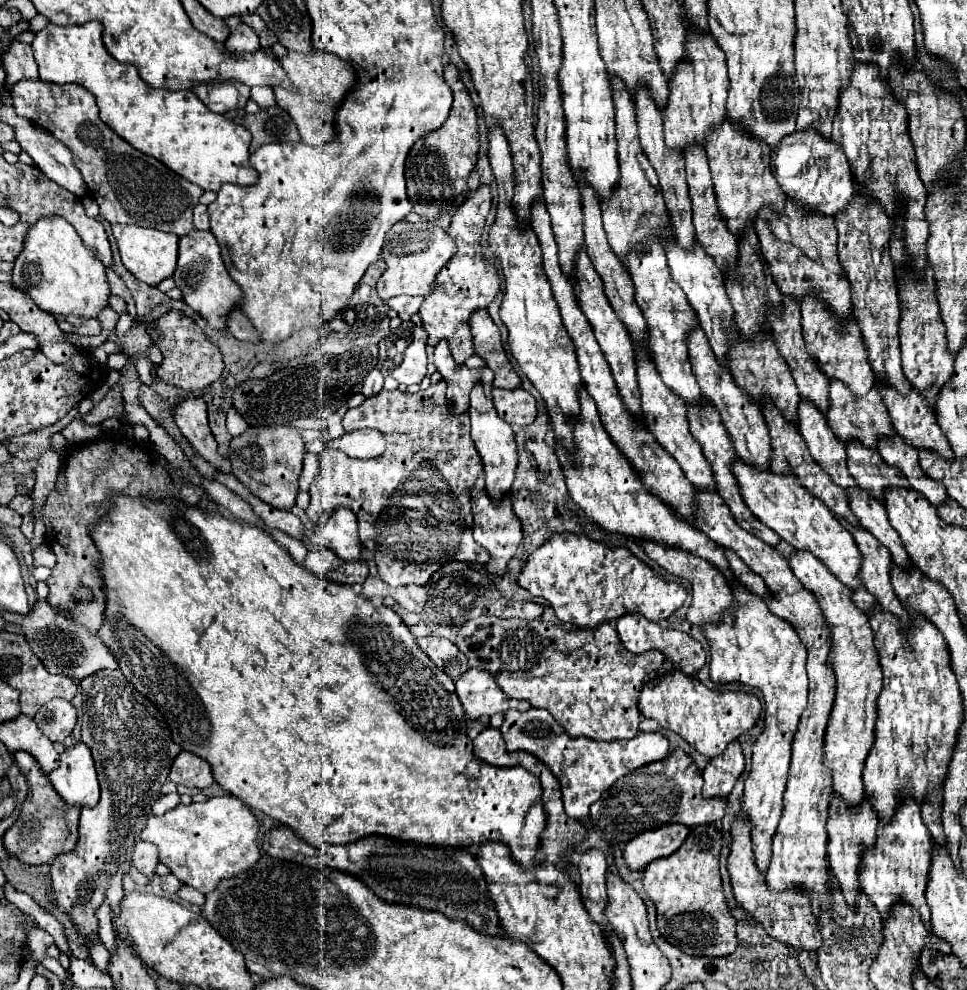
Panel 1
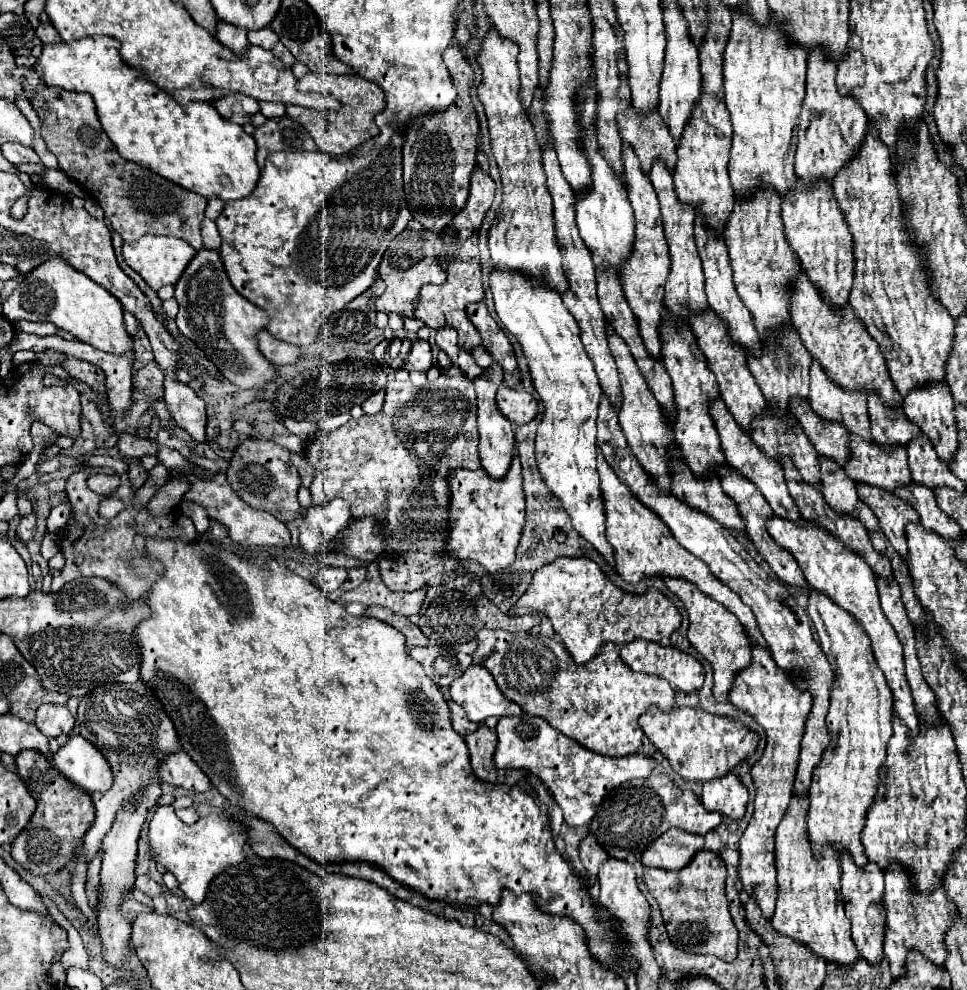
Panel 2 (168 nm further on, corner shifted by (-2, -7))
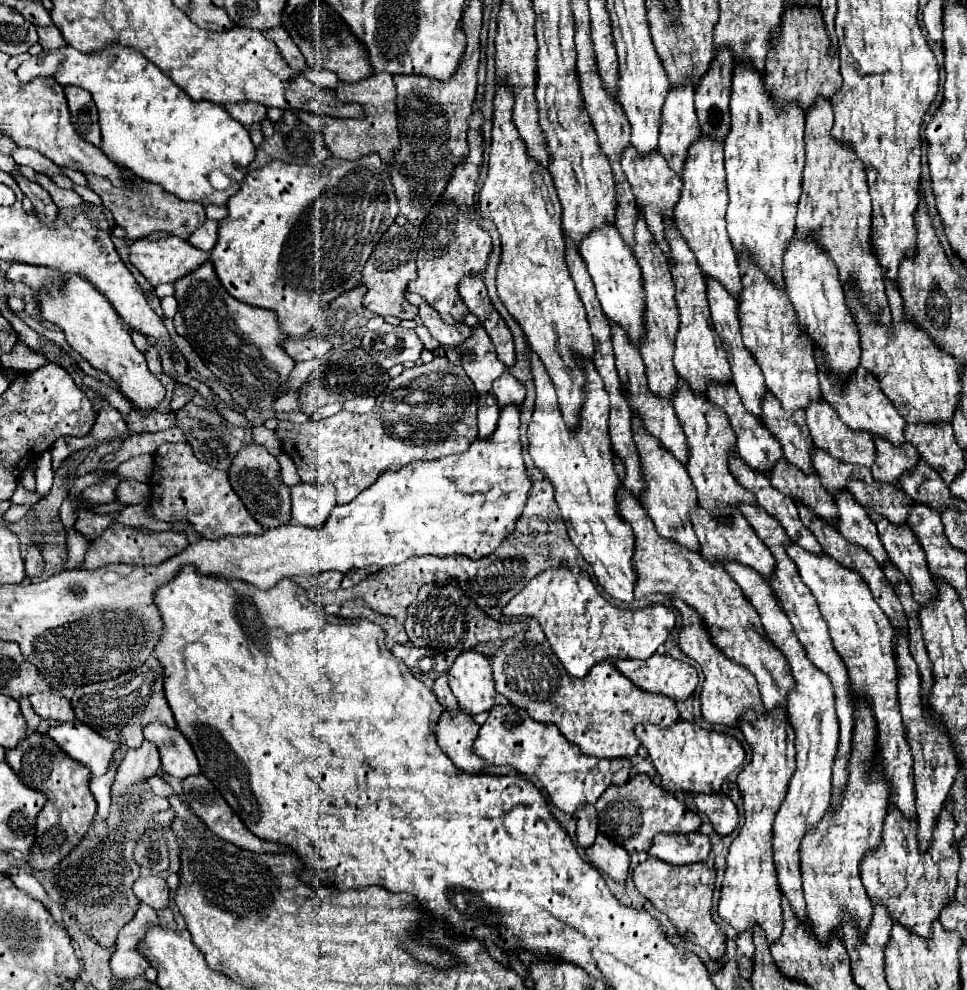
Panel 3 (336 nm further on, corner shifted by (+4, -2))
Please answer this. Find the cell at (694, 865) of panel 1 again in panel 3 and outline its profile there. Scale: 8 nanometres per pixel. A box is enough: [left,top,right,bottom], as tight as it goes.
[633,857,725,961]

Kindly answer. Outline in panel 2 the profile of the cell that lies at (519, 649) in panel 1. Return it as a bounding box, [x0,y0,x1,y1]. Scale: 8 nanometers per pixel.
[473,628,675,756]

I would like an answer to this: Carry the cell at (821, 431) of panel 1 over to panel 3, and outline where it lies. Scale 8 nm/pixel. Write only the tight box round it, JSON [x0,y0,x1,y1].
[835,491,889,565]

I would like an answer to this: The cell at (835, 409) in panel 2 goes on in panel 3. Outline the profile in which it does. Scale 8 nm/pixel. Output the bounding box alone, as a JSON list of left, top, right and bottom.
[807,401,875,467]

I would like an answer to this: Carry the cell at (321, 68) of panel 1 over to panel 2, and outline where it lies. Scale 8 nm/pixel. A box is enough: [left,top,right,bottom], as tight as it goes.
[287,72,385,156]

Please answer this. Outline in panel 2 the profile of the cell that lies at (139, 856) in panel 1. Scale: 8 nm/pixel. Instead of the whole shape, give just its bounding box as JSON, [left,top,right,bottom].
[135,876,163,896]

